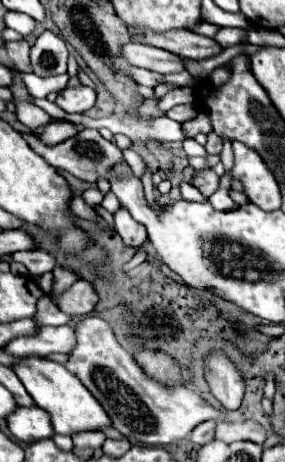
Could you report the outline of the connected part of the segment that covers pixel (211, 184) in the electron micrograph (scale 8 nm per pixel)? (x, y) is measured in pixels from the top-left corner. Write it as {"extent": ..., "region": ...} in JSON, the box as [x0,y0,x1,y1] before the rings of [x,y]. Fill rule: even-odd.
{"extent":[190,170,220,198],"region":[[[194,170],[194,174],[198,174],[198,176],[194,176],[194,180],[190,184],[196,186],[204,198],[210,198],[218,190],[220,178],[214,174],[214,170]]]}

